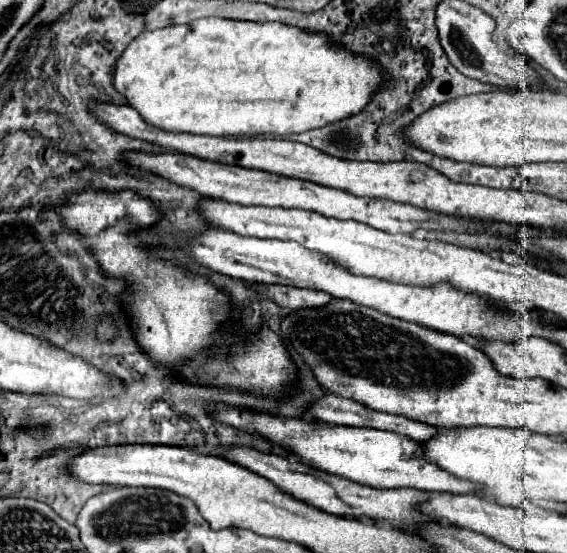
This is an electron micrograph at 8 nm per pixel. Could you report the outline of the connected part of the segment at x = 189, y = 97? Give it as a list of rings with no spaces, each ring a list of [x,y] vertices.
[[[200,18],[190,24],[176,24],[172,28],[158,28],[152,32],[142,32],[138,38],[126,46],[122,56],[114,66],[114,88],[128,100],[128,104],[142,114],[148,124],[156,128],[164,128],[170,132],[194,132],[202,136],[230,136],[230,138],[252,138],[252,136],[288,136],[300,134],[306,130],[322,128],[326,124],[334,124],[334,120],[342,120],[346,116],[354,116],[370,104],[370,100],[378,94],[378,90],[386,84],[386,70],[378,68],[374,60],[366,60],[364,56],[354,56],[346,52],[346,48],[330,48],[330,38],[322,36],[322,32],[302,32],[300,28],[282,24],[282,22],[250,22],[250,20],[226,20],[226,18]]]

